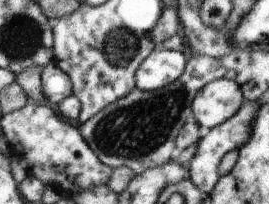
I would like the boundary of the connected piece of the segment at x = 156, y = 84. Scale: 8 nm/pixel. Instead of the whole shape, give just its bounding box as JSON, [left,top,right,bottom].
[135,44,187,92]

